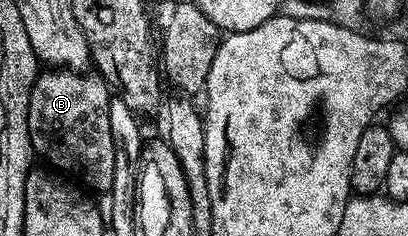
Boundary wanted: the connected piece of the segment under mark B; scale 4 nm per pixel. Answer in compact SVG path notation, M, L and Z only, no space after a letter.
M67 68L38 71L37 81L31 90L31 102L27 106L27 130L31 134L31 146L34 153L40 159L42 156L50 164L48 165L50 169L58 168L53 170L58 173L66 172L66 174L61 173L66 177L74 176L69 178L86 189L94 188L94 190L89 189L94 193L105 194L108 193L115 174L115 142L111 138L111 118L109 117L111 89L100 74L81 75L85 74Z

